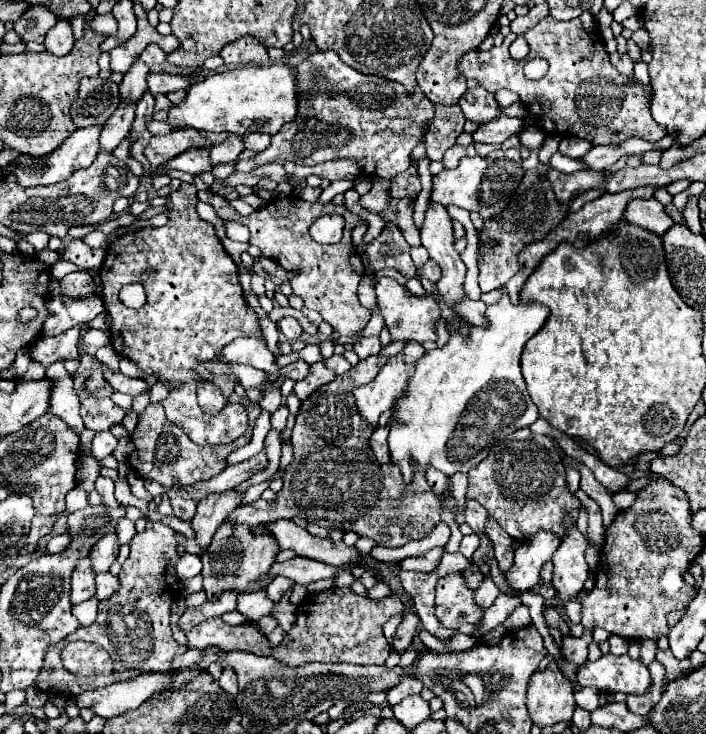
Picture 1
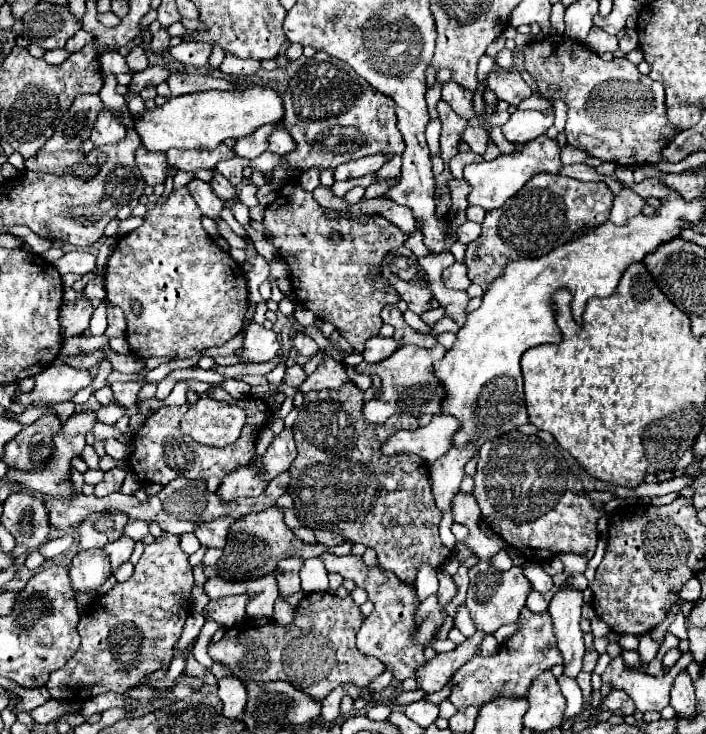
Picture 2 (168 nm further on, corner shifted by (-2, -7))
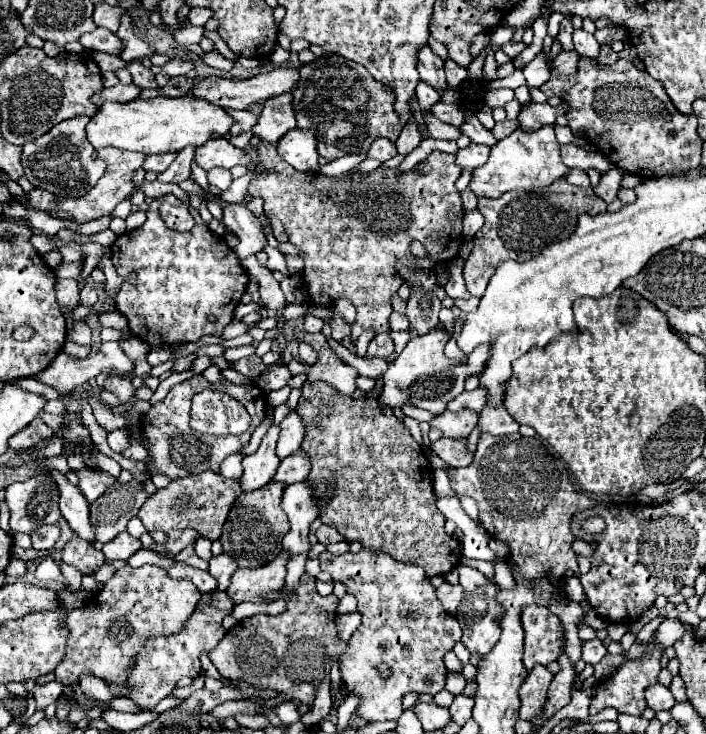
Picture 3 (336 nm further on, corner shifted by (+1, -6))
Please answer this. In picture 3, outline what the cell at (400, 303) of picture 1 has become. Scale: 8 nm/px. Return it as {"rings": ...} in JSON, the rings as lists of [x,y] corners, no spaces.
{"rings":[[[393,311],[389,318],[389,324],[390,330],[395,330],[395,332],[399,332],[399,330],[409,330],[409,322],[407,322],[405,314],[401,314],[401,312]]]}

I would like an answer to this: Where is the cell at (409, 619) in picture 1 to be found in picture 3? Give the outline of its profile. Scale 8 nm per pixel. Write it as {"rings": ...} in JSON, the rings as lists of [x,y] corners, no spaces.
{"rings":[[[445,582],[445,584],[441,584],[441,586],[437,588],[437,596],[439,596],[439,600],[443,602],[443,606],[455,614],[455,608],[459,606],[459,602],[461,602],[463,596],[465,596],[465,590],[463,590],[463,586],[459,586],[459,584],[453,586],[453,584]]]}

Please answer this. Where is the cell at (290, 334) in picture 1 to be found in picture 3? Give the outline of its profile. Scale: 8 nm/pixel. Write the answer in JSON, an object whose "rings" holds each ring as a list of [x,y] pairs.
{"rings":[[[301,342],[301,344],[299,344],[299,360],[301,360],[301,364],[305,364],[305,366],[313,366],[313,364],[317,362],[317,352],[313,350],[313,346]]]}

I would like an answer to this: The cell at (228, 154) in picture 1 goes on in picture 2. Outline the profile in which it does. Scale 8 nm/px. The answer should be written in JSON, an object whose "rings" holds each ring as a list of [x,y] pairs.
{"rings":[[[260,127],[260,129],[256,129],[256,135],[248,135],[248,139],[236,139],[236,145],[234,145],[236,157],[254,159],[260,153],[264,153],[266,151],[266,139],[274,129],[276,127]]]}

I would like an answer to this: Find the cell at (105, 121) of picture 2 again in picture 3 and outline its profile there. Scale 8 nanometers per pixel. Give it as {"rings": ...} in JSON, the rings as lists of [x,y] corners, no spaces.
{"rings":[[[115,84],[111,88],[103,88],[101,92],[97,92],[93,96],[93,102],[97,106],[101,106],[101,102],[105,100],[113,100],[113,102],[129,102],[129,100],[135,100],[139,96],[141,88],[135,86],[135,84]]]}

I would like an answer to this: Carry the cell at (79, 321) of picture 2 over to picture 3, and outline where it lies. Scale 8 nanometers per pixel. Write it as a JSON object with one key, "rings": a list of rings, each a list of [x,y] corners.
{"rings":[[[87,284],[87,286],[81,288],[79,298],[81,298],[81,304],[83,304],[83,306],[95,306],[97,300],[99,300],[99,292],[97,292],[93,286]]]}

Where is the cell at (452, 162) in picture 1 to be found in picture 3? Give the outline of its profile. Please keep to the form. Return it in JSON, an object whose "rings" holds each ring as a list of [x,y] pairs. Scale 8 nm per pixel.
{"rings":[[[469,144],[467,148],[461,148],[457,152],[457,158],[455,160],[457,160],[457,164],[461,168],[479,168],[479,166],[483,166],[487,162],[489,150],[491,148],[481,146],[481,144]]]}

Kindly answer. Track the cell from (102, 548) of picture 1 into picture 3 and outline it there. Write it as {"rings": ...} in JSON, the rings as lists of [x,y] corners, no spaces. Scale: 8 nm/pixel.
{"rings":[[[121,532],[119,536],[115,536],[111,542],[103,544],[103,554],[109,560],[127,560],[129,556],[133,556],[137,550],[141,550],[141,542],[137,538],[133,538],[129,532]]]}

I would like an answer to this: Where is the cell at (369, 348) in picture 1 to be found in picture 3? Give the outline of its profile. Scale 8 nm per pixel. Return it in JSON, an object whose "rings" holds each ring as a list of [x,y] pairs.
{"rings":[[[389,332],[377,334],[377,336],[375,336],[375,340],[369,344],[369,356],[387,358],[389,354],[393,354],[393,340],[391,340]]]}

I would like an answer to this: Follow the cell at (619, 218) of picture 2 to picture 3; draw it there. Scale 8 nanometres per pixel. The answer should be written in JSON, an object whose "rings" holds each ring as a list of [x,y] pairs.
{"rings":[[[617,168],[601,174],[599,184],[593,188],[595,196],[599,196],[605,202],[613,202],[617,198],[617,190],[619,190],[621,178],[623,178],[623,170],[617,170]]]}

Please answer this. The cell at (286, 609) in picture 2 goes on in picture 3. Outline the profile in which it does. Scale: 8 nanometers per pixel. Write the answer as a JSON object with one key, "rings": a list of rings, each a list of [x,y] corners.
{"rings":[[[281,550],[281,554],[259,568],[239,568],[233,572],[231,582],[229,582],[229,596],[239,602],[257,602],[259,596],[281,590],[285,584],[285,564],[289,562],[289,552]]]}

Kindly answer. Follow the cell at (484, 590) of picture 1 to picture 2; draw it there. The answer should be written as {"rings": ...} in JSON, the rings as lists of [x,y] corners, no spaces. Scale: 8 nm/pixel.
{"rings":[[[464,603],[464,605],[460,605],[460,607],[456,609],[454,625],[464,633],[464,637],[468,637],[468,635],[472,635],[472,633],[476,631],[476,627],[474,627],[474,623],[472,623],[472,619],[470,619],[470,613],[468,613],[466,603]]]}

